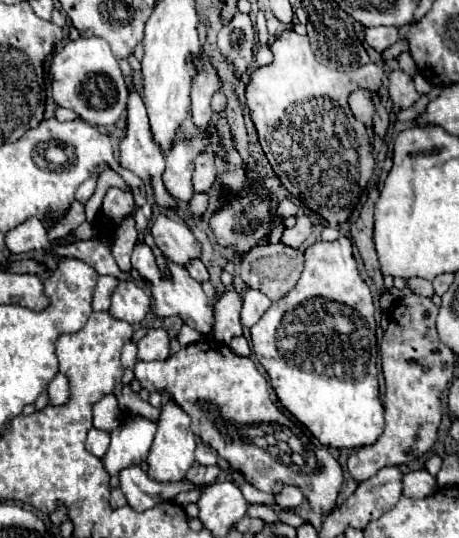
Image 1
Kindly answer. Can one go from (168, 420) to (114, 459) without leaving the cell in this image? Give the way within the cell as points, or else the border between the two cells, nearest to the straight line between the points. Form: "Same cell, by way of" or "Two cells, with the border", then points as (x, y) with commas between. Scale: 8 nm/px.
Two cells, with the border (145, 465), (155, 433), (157, 432), (158, 423), (156, 420)

